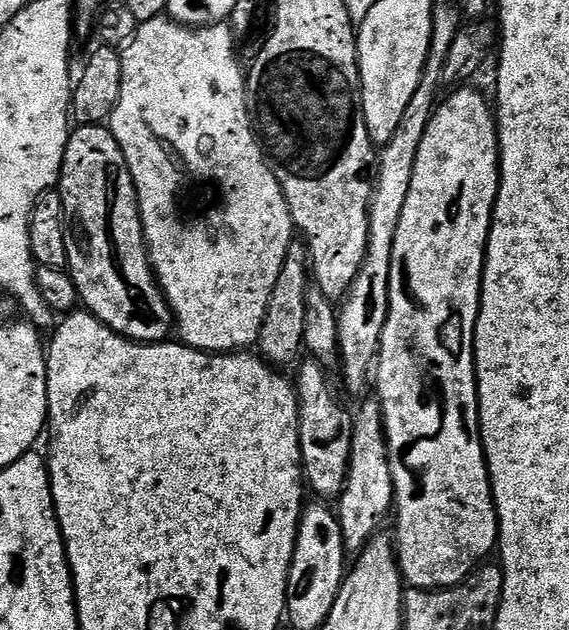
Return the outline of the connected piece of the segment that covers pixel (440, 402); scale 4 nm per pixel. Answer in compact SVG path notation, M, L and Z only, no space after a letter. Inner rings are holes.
M459 86L459 87L456 87L456 88L455 88L455 89L454 89L454 91L452 91L452 92L451 92L451 93L453 93L453 94L452 94L452 96L451 96L451 97L449 97L449 98L448 98L448 100L444 100L444 98L443 98L443 99L440 99L440 100L439 100L439 101L438 101L438 104L437 104L437 107L436 107L436 108L435 108L435 109L434 109L434 112L433 112L433 113L432 113L432 115L431 115L431 120L430 120L430 121L429 121L429 122L428 122L428 124L427 124L427 128L426 128L426 129L425 129L425 130L424 130L424 136L423 136L423 137L422 137L422 138L420 138L420 146L419 146L419 149L418 149L418 150L417 150L417 154L416 154L416 162L415 162L415 165L414 165L414 166L413 166L413 170L412 170L412 182L411 182L411 185L410 185L410 186L409 186L409 192L408 192L408 197L407 197L407 198L405 198L405 204L404 204L404 209L403 209L403 210L401 210L401 214L400 214L400 222L399 222L399 225L398 225L398 226L397 226L397 228L396 228L396 236L395 236L395 241L393 241L393 242L392 242L392 250L391 250L391 264L390 264L390 269L389 269L389 286L388 286L388 288L387 288L387 304L388 304L388 306L387 306L387 320L388 320L388 321L389 321L389 330L386 330L386 332L387 332L387 334L385 334L385 338L380 338L380 340L379 340L379 349L378 349L378 353L377 353L377 359L378 359L378 360L380 360L380 362L381 362L381 395L380 395L380 396L378 396L378 397L377 397L377 407L378 407L378 409L379 409L379 411L380 411L380 412L381 412L381 413L382 413L382 422L383 422L383 433L384 433L384 435L385 435L385 436L386 436L386 444L387 444L387 460L388 460L388 468L389 468L389 470L390 470L390 471L391 471L391 476L392 476L392 486L393 486L393 488L394 488L394 503L393 503L393 518L394 518L394 516L395 516L395 536L394 536L394 535L393 535L393 547L394 547L394 549L395 549L395 554L396 554L396 557L397 557L397 563L398 563L398 565L399 565L399 575L400 575L400 576L402 576L402 577L403 577L403 579L404 579L404 581L406 581L406 583L407 583L407 584L408 584L408 585L410 585L410 587L411 587L411 588L425 588L425 589L428 589L428 590L438 590L438 589L440 589L440 588L451 588L451 587L453 587L453 585L455 585L455 584L462 584L462 583L463 583L463 581L464 581L464 580L466 580L466 579L467 579L467 577L468 577L468 576L470 576L470 575L471 575L471 573L472 573L472 571L473 571L473 569L474 569L474 568L475 568L475 567L476 567L476 565L478 565L478 564L479 564L479 563L480 563L480 561L482 561L482 560L483 560L483 559L484 559L484 558L487 558L487 557L483 557L483 558L482 558L482 556L487 556L487 555L489 555L489 554L490 554L490 552L491 552L491 555L492 555L492 553L494 553L494 552L495 552L495 551L496 551L496 548L497 548L497 541L498 541L498 538L499 538L499 519L498 519L498 518L497 518L497 514L496 514L496 513L495 513L495 501L494 501L494 500L492 500L492 498L491 498L491 478L490 478L490 476L488 476L488 474L487 474L487 459L486 459L486 458L484 458L484 457L483 457L483 445L482 445L482 443L481 443L481 441L480 441L480 439L479 439L479 437L478 437L478 435L476 435L476 436L475 436L475 437L474 437L474 438L467 438L467 434L465 434L465 428L463 428L463 422L473 422L473 413L474 413L474 412L475 412L475 411L476 411L476 408L477 408L477 397L476 397L476 394L475 394L475 354L474 354L474 351L473 351L473 345L474 345L474 344L475 344L475 343L476 343L476 340L477 340L477 337L475 337L475 335L477 335L477 329L476 329L476 327L475 327L475 319L476 319L476 318L477 318L477 317L479 317L479 289L480 289L480 288L482 288L482 286L483 286L483 258L484 258L484 256L486 256L486 254L487 254L487 236L488 236L488 235L489 235L489 234L490 234L490 233L491 233L491 212L492 212L492 210L493 210L493 209L495 209L495 199L496 199L496 198L497 198L497 194L498 194L498 193L499 193L499 136L498 136L498 133L497 133L497 125L496 125L496 122L495 122L495 118L494 118L494 115L493 115L493 108L492 108L492 105L491 105L491 104L490 104L490 103L489 103L489 100L488 100L488 97L487 97L487 100L486 100L486 98L485 98L485 97L483 97L483 96L482 96L482 94L481 94L481 93L479 93L479 92L474 92L474 90L473 90L473 89L471 89L471 88L465 88L465 87L469 87L469 86ZM427 374L429 374L429 380L431 380L431 400L425 400L425 394L423 394L423 380L425 380L425 376L427 376Z

